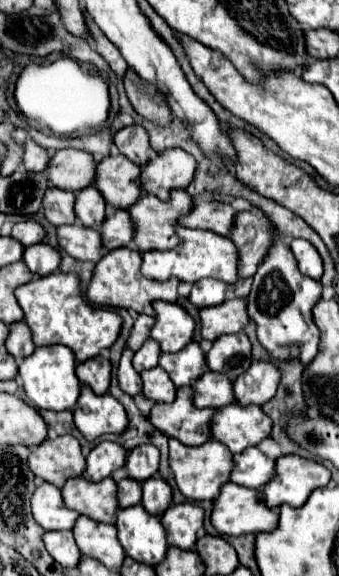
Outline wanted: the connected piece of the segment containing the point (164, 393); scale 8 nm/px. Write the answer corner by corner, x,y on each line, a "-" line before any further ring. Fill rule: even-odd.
153,367
141,373
141,379
143,379
143,395
147,399
153,399
157,403
173,401
177,387
169,379
167,371
163,371
161,367

